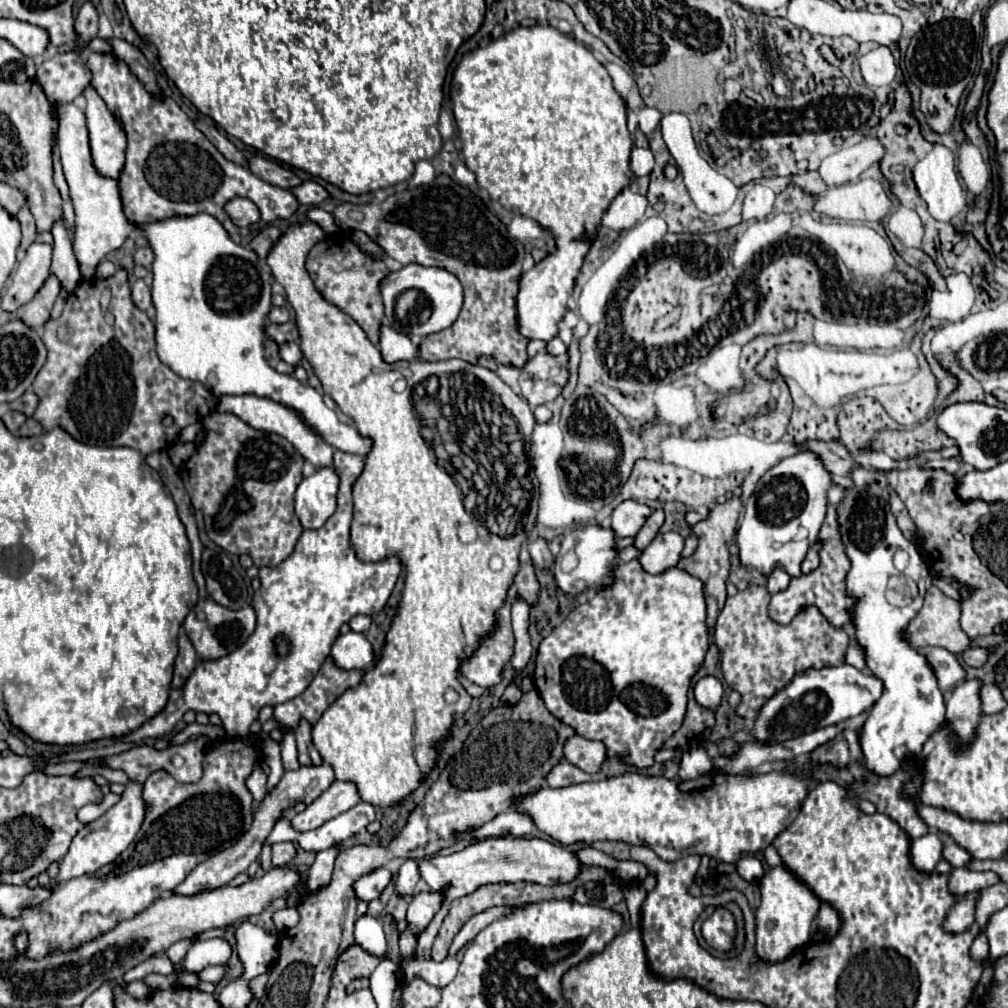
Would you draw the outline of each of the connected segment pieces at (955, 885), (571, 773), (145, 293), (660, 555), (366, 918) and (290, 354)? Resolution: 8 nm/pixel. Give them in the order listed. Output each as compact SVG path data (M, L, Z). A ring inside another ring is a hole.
M955 867L949 873L949 893L951 895L965 895L971 891L981 891L981 889L991 887L995 883L999 883L999 877L991 871L975 873L975 871Z
M563 759L547 773L545 781L549 787L567 787L567 785L571 785L571 781L591 781L591 777L585 771L581 771L579 767L571 765L569 761Z
M135 279L135 283L131 285L131 291L133 291L133 301L141 311L151 307L151 289L145 285L143 279Z
M663 533L657 535L647 545L647 549L639 557L639 563L647 573L657 575L669 567L675 567L677 561L681 559L681 551L683 551L683 537L679 533Z
M361 915L355 921L355 943L361 945L367 953L375 957L383 957L387 949L387 939L381 923L371 915Z
M287 341L283 345L279 345L279 355L285 363L289 365L297 365L301 361L301 349L299 349L299 343L297 341Z

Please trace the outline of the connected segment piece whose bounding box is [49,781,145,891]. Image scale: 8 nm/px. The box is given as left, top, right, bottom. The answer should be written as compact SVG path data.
M129 781L127 789L121 795L121 801L117 805L113 805L103 817L87 823L73 839L67 855L61 859L59 863L59 875L51 881L51 891L59 889L61 883L67 883L73 877L81 877L87 873L95 873L99 871L103 865L109 865L111 861L115 861L115 857L119 857L135 839L141 823L143 823L143 799L141 799L141 785Z

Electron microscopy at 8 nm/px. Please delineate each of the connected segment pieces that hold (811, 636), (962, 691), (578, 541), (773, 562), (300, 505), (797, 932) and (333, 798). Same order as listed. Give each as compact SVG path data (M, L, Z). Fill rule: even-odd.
M749 585L733 597L727 597L723 611L715 623L715 645L721 649L721 669L727 685L741 695L737 715L747 721L755 719L767 697L775 695L795 673L811 667L821 669L827 665L841 665L849 635L845 629L829 625L817 607L803 609L789 625L775 623L769 613L769 591L761 585Z
M981 679L965 681L953 691L951 699L947 701L947 723L951 729L955 729L955 733L959 733L959 737L963 737L963 741L975 733L975 725L979 723L979 687Z
M585 525L585 527L579 527L579 529L573 529L569 533L563 535L563 541L561 541L561 551L559 555L555 557L555 569L553 569L553 575L555 575L555 583L557 587L563 591L563 593L571 593L571 595L579 595L595 585L607 585L611 583L611 569L609 569L609 563L617 557L617 549L615 549L615 533L611 533L611 529L603 529L603 527L597 527L597 525ZM569 549L575 549L577 557L579 557L579 565L573 573L563 573L559 571L559 559L569 551Z
M811 451L791 455L769 469L759 479L739 517L737 545L741 563L745 567L757 569L763 575L771 575L773 569L783 567L791 577L799 577L799 565L805 559L811 543L815 543L819 527L825 519L825 493L829 485L831 475L823 469L821 461Z
M321 467L311 477L305 477L295 491L295 513L305 529L319 529L337 509L337 491L339 491L339 473L335 467Z
M783 865L769 869L761 879L761 905L755 913L755 950L757 956L769 962L779 962L791 957L801 949L811 937L811 925L819 911L819 899L799 883L789 869ZM773 921L775 927L767 929L767 923Z
M335 781L319 799L315 799L303 813L297 813L291 823L297 831L317 829L331 817L351 809L351 805L357 805L361 801L359 789L351 781Z

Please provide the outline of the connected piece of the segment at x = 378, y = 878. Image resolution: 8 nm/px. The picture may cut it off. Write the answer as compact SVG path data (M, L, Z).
M383 867L383 869L377 869L377 873L369 875L369 877L363 877L355 883L355 893L359 899L363 901L371 901L371 899L379 899L379 895L383 893L383 889L389 885L389 881L393 879L393 873Z

